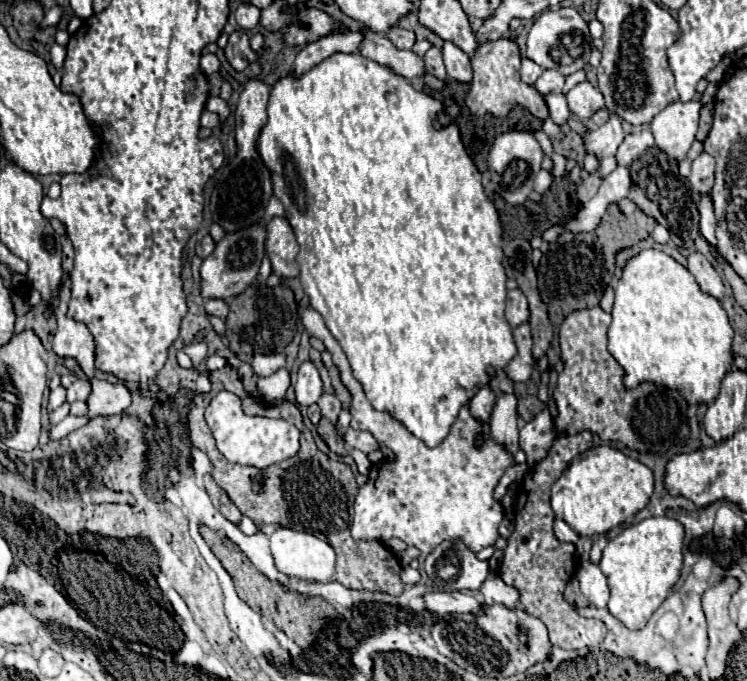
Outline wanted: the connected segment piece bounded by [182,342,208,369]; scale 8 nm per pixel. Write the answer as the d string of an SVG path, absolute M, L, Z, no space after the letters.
M203 342L185 346L182 348L182 351L191 358L194 369L196 369L208 355L207 345Z

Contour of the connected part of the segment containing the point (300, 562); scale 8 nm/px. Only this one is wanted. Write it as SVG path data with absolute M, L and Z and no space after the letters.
M278 528L270 536L270 548L278 570L288 576L300 576L306 580L320 580L320 582L328 582L334 576L334 566L336 566L334 548L326 540L316 538L314 534L298 532L292 528Z

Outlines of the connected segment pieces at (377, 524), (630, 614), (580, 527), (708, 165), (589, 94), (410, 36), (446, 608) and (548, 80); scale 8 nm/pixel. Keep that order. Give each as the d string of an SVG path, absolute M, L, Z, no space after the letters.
M306 308L302 312L302 324L306 328L306 332L314 338L320 338L326 344L326 350L332 354L334 366L340 370L340 380L342 384L348 388L348 392L352 394L352 404L350 404L350 414L352 414L352 428L354 430L364 430L370 432L376 442L382 448L388 448L394 454L394 460L390 462L388 458L376 462L370 468L368 474L368 482L364 486L358 486L358 494L354 500L354 520L352 520L352 538L354 540L390 540L390 538L400 538L404 540L408 546L416 546L422 554L432 552L442 540L454 540L460 538L462 542L466 542L466 546L472 552L480 552L486 546L492 546L498 540L498 526L504 518L504 510L502 504L498 500L494 500L494 488L498 486L500 478L504 476L506 468L512 466L514 456L506 450L504 444L498 444L492 434L490 434L490 426L488 422L480 422L470 414L468 404L462 406L454 426L450 428L450 434L446 436L446 442L438 444L436 448L428 448L424 442L420 442L416 436L412 436L404 424L400 420L396 420L392 414L388 412L380 412L374 410L370 400L364 394L362 384L354 378L348 358L344 354L344 350L340 348L338 340L330 334L330 330L324 326L322 316L312 310Z
M666 516L646 518L624 528L616 538L608 540L598 564L610 586L608 610L630 630L644 628L654 610L672 592L672 586L678 582L682 570L682 544L684 526Z
M598 446L576 456L566 472L552 486L552 510L566 520L576 534L596 536L620 526L626 518L640 512L654 490L654 474L644 464L628 458L616 448Z
M702 152L694 162L692 162L692 174L690 174L690 186L692 186L692 196L700 198L704 194L712 192L714 186L714 170L716 162L710 154Z
M588 80L580 82L578 86L574 86L568 94L568 108L572 114L576 114L580 120L590 118L596 110L604 108L604 96L600 94L600 90L596 86L592 86Z
M392 26L386 36L388 36L388 38L392 40L392 44L394 44L396 48L400 48L400 50L412 50L412 46L414 46L414 42L416 42L416 34L414 34L412 30L404 30L404 28L398 28L398 26Z
M426 592L422 596L426 608L438 616L456 614L456 612L480 612L480 604L476 598L464 592Z
M544 70L544 74L536 80L534 88L540 94L550 94L550 92L562 92L564 88L564 76L558 70Z

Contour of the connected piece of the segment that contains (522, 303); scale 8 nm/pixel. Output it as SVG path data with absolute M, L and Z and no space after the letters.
M508 290L508 298L506 298L506 320L510 322L512 328L520 326L520 322L526 322L530 316L528 312L528 302L522 294L522 290Z

